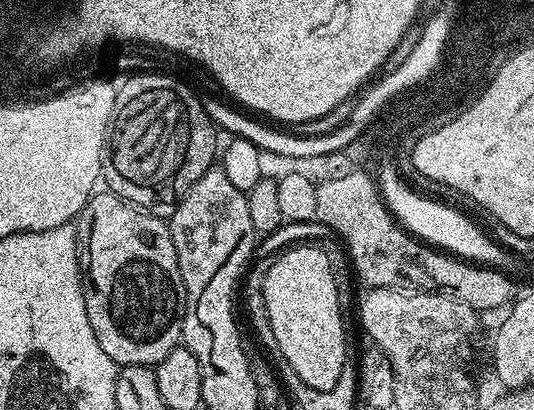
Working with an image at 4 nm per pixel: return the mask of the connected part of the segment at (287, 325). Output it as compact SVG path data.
M292 245L270 260L267 272L261 284L265 297L265 313L275 338L274 350L283 354L291 371L311 391L328 391L337 385L341 373L348 370L347 331L343 328L343 311L337 293L337 281L329 265L329 257L320 247L310 245Z

